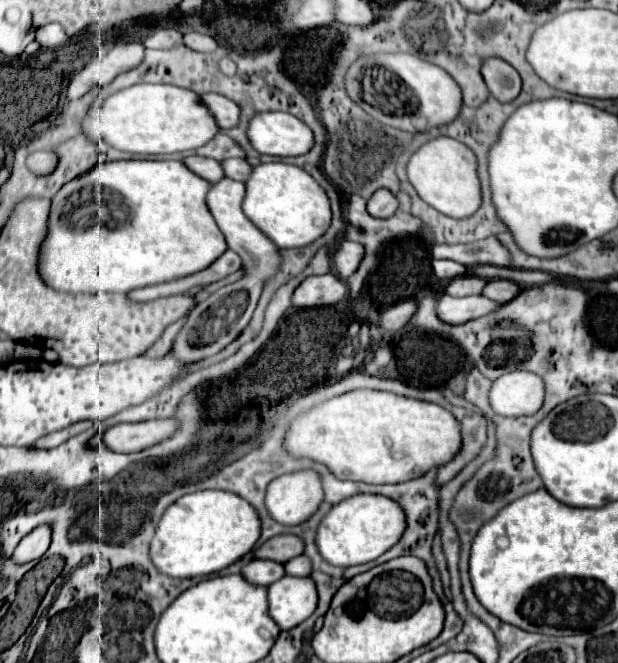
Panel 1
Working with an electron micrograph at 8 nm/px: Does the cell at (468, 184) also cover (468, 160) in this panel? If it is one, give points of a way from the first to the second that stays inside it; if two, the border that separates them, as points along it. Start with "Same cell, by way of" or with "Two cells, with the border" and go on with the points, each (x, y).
Same cell, by way of (468, 172)

